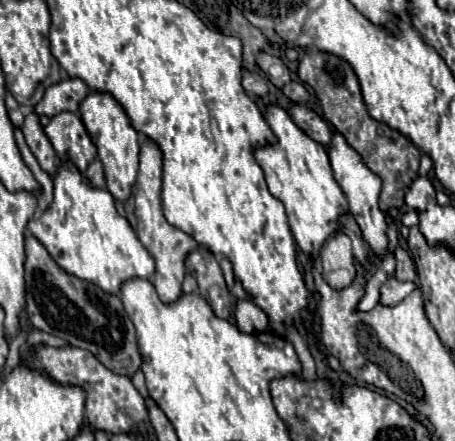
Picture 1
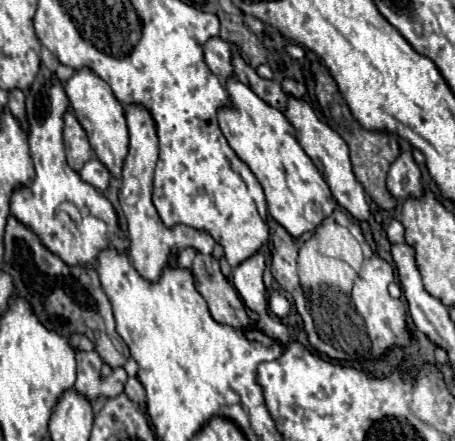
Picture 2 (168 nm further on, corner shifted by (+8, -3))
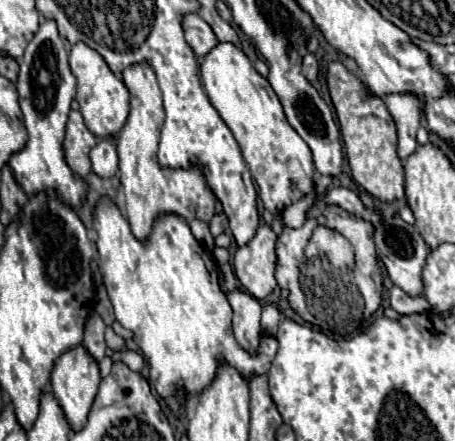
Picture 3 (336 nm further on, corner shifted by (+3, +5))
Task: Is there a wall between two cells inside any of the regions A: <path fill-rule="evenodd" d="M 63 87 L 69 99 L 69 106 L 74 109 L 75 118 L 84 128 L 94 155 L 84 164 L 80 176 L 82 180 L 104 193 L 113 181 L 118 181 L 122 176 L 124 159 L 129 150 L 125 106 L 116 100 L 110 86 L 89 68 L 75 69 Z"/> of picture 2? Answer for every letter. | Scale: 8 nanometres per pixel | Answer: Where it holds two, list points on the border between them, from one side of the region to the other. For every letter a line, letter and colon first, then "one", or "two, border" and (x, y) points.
A: two, border (94, 157), (105, 167), (113, 180)

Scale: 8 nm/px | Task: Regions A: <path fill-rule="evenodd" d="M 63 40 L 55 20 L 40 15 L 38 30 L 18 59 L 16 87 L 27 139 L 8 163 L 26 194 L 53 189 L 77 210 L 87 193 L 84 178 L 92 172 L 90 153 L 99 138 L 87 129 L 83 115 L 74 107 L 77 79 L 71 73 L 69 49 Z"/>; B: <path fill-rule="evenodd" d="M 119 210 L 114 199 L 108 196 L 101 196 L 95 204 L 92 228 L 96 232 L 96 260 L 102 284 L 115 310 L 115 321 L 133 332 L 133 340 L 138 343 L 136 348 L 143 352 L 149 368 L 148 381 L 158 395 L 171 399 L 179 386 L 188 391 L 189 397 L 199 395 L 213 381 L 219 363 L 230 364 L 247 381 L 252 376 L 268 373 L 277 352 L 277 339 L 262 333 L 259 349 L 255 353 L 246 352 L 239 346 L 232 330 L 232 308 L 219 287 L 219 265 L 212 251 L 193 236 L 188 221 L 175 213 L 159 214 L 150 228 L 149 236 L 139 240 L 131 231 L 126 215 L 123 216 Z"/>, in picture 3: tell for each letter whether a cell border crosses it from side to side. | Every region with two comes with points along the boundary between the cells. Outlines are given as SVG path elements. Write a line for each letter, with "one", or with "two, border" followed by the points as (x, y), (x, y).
A: two, border (74, 107), (67, 115), (62, 150), (66, 165), (75, 175), (83, 179)
B: one

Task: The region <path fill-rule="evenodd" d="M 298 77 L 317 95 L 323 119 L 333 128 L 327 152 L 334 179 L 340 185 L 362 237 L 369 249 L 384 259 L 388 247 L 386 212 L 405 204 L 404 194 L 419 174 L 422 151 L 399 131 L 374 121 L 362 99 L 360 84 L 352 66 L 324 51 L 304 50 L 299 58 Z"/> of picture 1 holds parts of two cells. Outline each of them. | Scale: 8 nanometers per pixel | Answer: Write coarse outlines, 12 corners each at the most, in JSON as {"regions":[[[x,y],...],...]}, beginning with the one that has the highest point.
{"regions":[[[304,50],[298,77],[323,119],[382,180],[382,212],[400,209],[422,151],[374,121],[352,66]],[[339,131],[327,152],[334,179],[371,252],[384,259],[382,180]]]}

